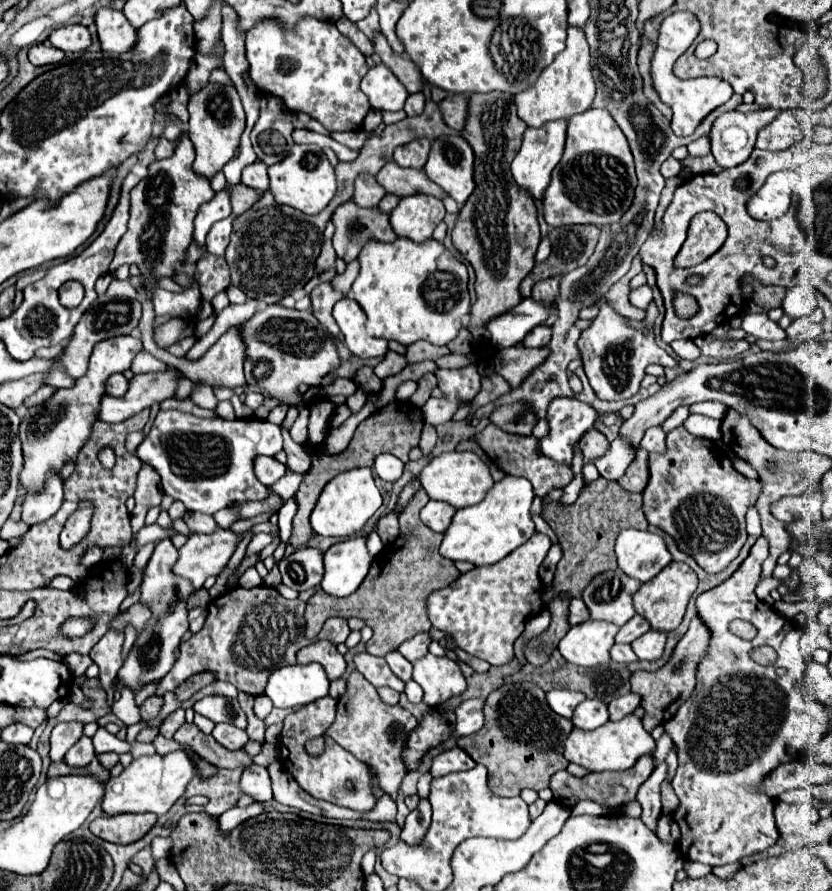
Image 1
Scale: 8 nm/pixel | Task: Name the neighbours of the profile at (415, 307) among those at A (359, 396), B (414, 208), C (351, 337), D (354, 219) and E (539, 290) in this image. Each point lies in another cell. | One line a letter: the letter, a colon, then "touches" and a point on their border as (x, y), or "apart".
A: apart
B: touches (414, 240)
C: touches (366, 319)
D: touches (375, 238)
E: apart

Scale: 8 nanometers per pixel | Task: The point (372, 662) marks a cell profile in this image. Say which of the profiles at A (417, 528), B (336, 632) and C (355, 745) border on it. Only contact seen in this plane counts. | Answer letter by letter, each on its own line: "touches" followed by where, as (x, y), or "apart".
A: touches (374, 654)
B: apart
C: touches (366, 678)

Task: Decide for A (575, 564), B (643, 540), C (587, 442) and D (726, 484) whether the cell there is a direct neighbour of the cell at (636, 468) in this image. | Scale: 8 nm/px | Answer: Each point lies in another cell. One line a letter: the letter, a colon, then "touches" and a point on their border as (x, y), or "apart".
A: touches (627, 490)
B: apart
C: apart
D: touches (647, 472)

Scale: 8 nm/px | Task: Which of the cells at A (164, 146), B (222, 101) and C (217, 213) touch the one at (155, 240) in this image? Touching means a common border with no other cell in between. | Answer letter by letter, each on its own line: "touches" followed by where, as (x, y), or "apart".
A: touches (169, 155)
B: touches (194, 158)
C: touches (196, 214)

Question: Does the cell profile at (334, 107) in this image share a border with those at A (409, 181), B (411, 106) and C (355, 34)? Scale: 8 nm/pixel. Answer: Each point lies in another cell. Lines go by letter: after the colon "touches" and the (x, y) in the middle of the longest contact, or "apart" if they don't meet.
A: apart
B: apart
C: touches (349, 40)

